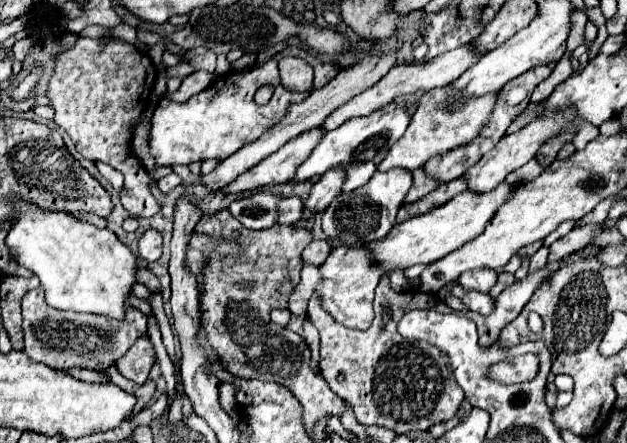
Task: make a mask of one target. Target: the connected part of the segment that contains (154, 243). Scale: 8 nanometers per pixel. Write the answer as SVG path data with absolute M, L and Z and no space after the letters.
M146 230L138 242L138 256L146 262L156 262L162 256L162 236L158 230Z

